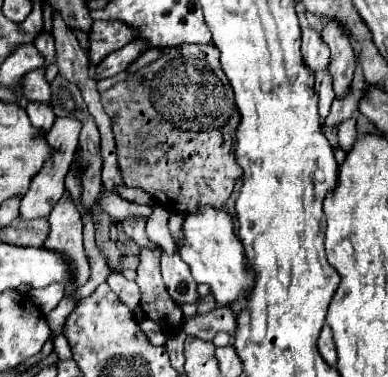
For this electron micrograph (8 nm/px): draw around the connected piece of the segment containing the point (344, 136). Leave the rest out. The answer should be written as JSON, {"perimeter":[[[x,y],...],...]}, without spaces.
{"perimeter":[[[351,117],[338,125],[339,146],[346,153],[352,148],[357,138],[356,123],[357,120]]]}

